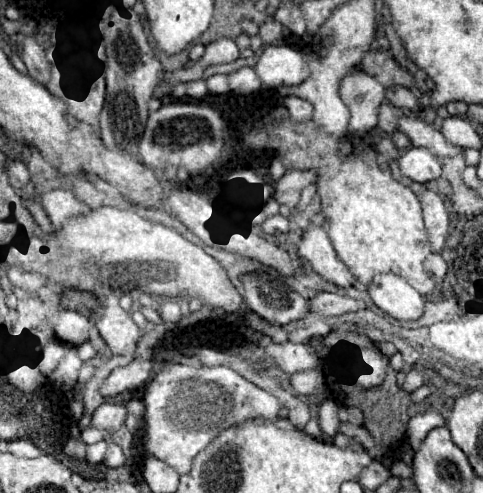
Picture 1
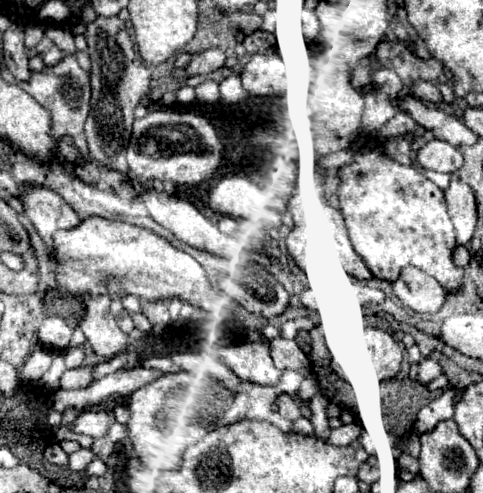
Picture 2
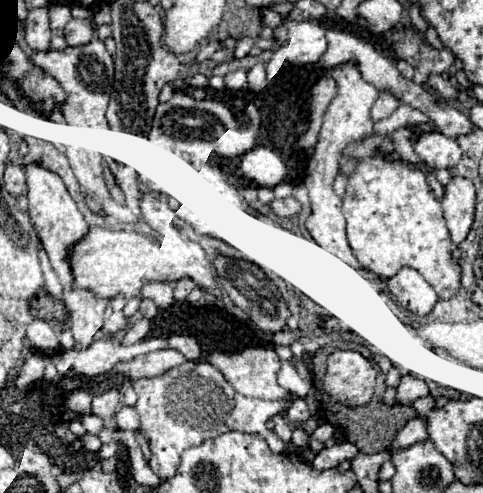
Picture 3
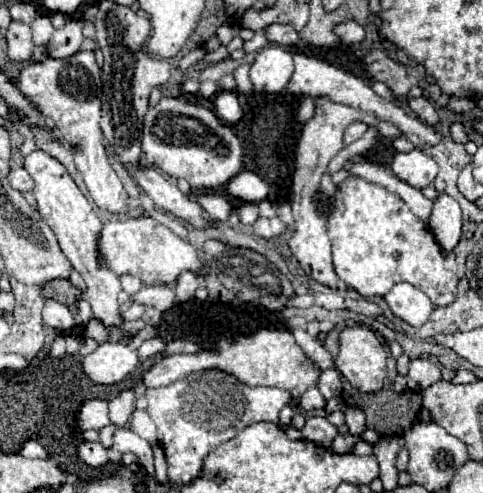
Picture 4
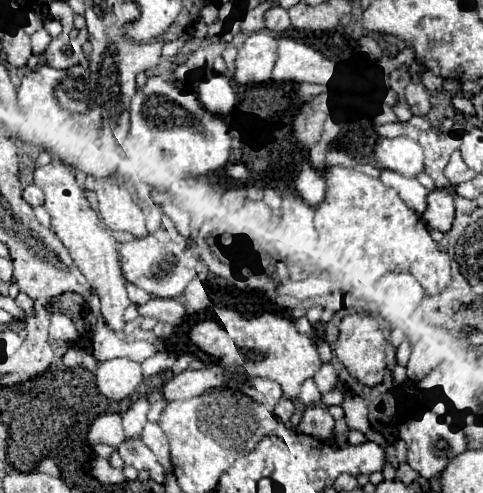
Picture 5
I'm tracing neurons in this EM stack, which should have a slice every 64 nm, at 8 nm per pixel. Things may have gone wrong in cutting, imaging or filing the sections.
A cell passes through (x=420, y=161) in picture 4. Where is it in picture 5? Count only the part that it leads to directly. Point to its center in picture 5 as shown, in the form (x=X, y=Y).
(x=406, y=155)

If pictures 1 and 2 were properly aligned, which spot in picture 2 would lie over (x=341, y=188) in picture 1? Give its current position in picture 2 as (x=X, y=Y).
(x=354, y=180)

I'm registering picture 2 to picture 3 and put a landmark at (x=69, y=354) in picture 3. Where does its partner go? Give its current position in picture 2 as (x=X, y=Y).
(x=77, y=346)

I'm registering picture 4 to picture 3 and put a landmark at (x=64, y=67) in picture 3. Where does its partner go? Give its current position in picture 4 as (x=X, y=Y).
(x=53, y=79)

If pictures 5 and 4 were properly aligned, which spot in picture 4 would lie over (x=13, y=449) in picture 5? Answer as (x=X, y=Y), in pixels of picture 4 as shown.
(x=2, y=433)

